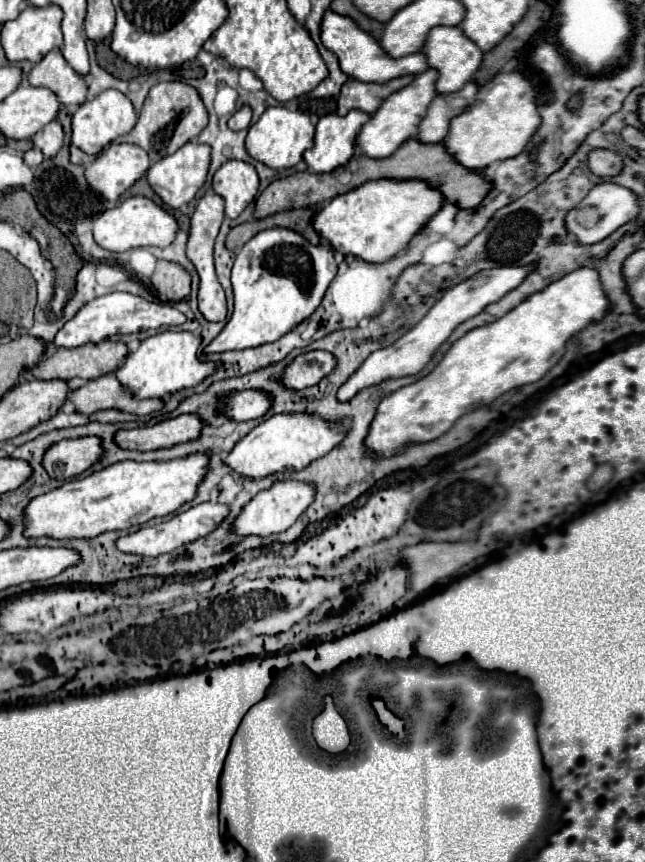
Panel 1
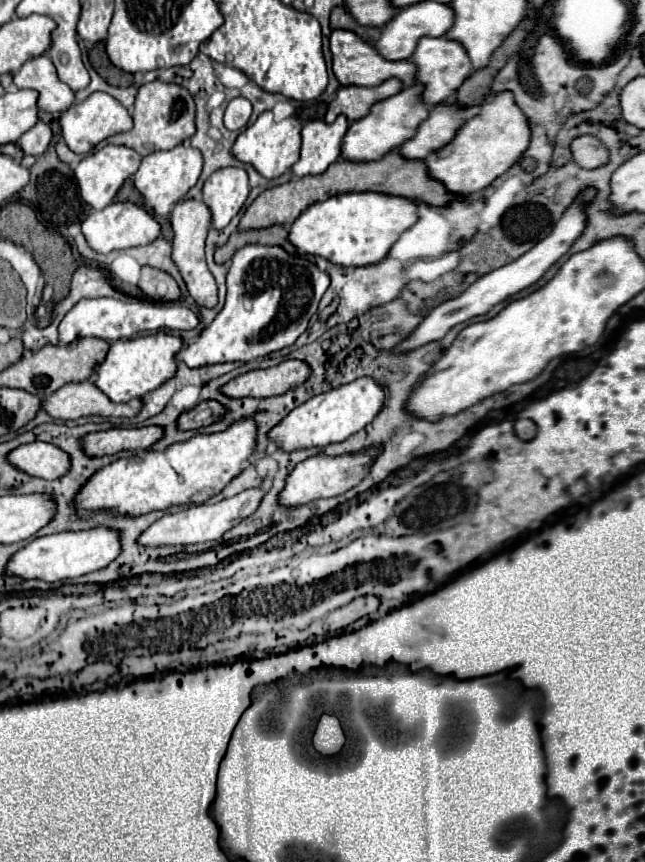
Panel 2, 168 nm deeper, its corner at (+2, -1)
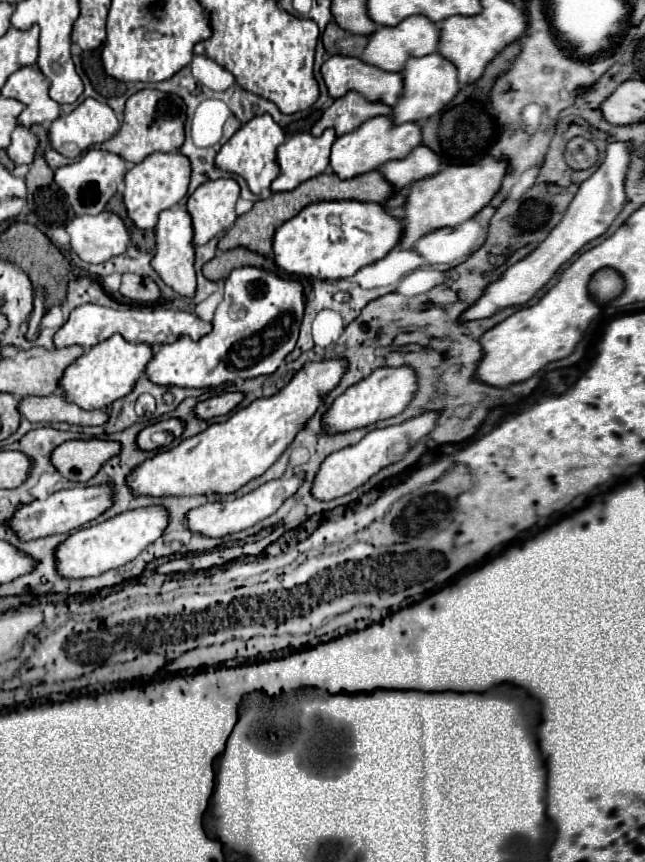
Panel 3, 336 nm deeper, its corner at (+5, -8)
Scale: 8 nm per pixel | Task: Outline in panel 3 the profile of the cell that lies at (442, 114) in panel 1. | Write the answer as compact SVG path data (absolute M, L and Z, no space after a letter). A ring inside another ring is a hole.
M419 146L407 158L383 164L379 172L395 190L403 190L405 186L409 186L415 180L421 180L423 176L437 174L439 166L441 166L439 156L431 152L427 146Z

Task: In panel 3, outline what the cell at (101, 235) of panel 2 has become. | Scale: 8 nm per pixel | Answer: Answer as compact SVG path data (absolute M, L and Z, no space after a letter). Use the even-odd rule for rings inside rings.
M107 210L97 216L75 216L65 230L77 256L91 264L107 262L109 258L123 254L131 244L123 220Z

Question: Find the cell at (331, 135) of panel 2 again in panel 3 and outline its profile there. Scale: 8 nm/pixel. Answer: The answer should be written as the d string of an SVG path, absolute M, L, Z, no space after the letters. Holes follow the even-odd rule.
M329 128L319 138L299 132L277 148L279 176L271 184L271 192L293 190L301 182L327 172L329 152L335 142L335 132Z

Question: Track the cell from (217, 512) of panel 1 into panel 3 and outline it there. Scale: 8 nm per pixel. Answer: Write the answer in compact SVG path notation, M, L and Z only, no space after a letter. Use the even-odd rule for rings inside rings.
M305 474L281 476L281 478L275 478L275 480L269 480L269 482L261 484L259 488L255 488L253 492L249 492L249 494L241 496L241 498L235 498L235 500L229 500L229 502L207 502L205 506L199 506L199 508L195 508L195 510L191 510L187 514L187 524L189 524L189 528L193 532L199 532L199 534L205 534L205 536L211 536L211 538L241 532L241 530L251 528L253 524L265 520L267 516L275 514L277 508L287 498L295 496L299 486L303 484L303 478L305 478Z

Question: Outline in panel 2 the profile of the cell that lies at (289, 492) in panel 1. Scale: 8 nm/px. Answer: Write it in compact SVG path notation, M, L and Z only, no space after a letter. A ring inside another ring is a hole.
M372 447L368 451L362 453L350 453L350 455L342 455L342 457L328 457L328 455L318 455L318 457L310 457L302 463L298 463L286 477L286 485L282 489L282 505L286 507L294 507L294 505L306 505L310 501L316 499L324 499L324 497L336 497L346 493L348 489L352 489L354 485L358 485L370 465L372 465L372 457L378 453L378 447Z

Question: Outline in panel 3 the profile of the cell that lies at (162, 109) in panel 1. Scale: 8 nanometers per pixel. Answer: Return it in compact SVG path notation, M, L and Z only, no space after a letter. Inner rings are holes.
M149 88L139 90L125 104L125 118L119 132L111 140L97 144L97 148L137 164L137 162L143 162L153 152L179 150L185 140L183 124L185 124L185 102L179 96L167 94L161 90L149 90Z

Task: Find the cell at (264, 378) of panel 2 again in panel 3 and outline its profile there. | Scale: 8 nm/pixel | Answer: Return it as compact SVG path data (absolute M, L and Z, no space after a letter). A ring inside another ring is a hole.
M225 392L221 396L213 396L213 398L205 400L205 402L197 402L193 412L195 412L195 416L199 420L211 420L215 416L229 414L241 400L243 400L241 392Z

